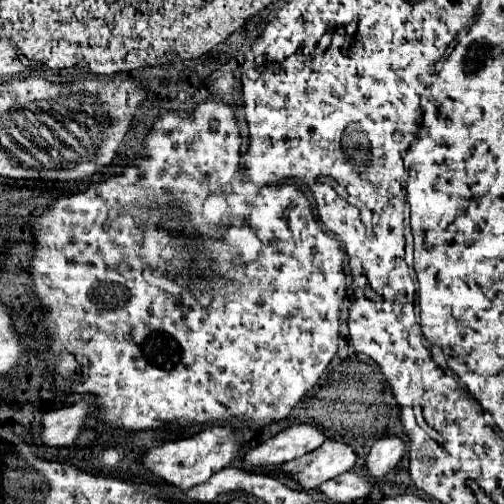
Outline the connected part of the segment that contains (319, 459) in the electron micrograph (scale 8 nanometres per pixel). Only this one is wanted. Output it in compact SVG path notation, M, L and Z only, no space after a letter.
M325 440L323 446L319 446L311 454L285 462L281 470L287 476L299 480L303 490L313 490L323 482L353 470L355 462L357 452L349 444L337 440Z

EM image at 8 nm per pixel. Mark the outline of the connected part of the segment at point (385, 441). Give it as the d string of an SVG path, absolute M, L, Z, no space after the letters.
M389 436L389 438L379 438L367 456L367 472L375 478L383 478L389 470L393 470L405 452L407 442L397 438L397 436Z

